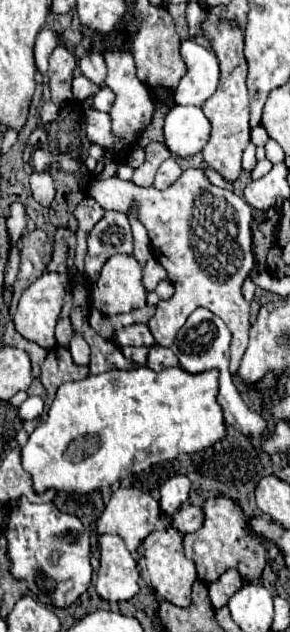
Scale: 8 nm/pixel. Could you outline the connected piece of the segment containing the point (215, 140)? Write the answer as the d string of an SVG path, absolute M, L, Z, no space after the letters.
M237 27L235 32L203 32L212 44L221 62L221 80L217 92L201 106L211 122L211 136L203 148L205 162L215 168L225 180L233 182L241 174L241 154L249 144L249 100L247 100L247 62L244 55L244 33Z

